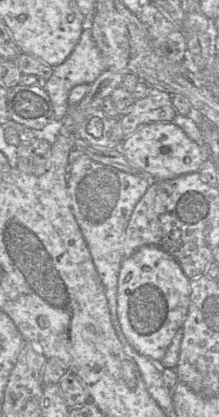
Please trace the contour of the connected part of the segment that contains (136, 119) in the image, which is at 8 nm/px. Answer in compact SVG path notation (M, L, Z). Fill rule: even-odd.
M149 86L146 95L135 100L131 110L119 117L125 137L140 126L155 122L172 122L177 112L172 104L171 95L156 87Z

